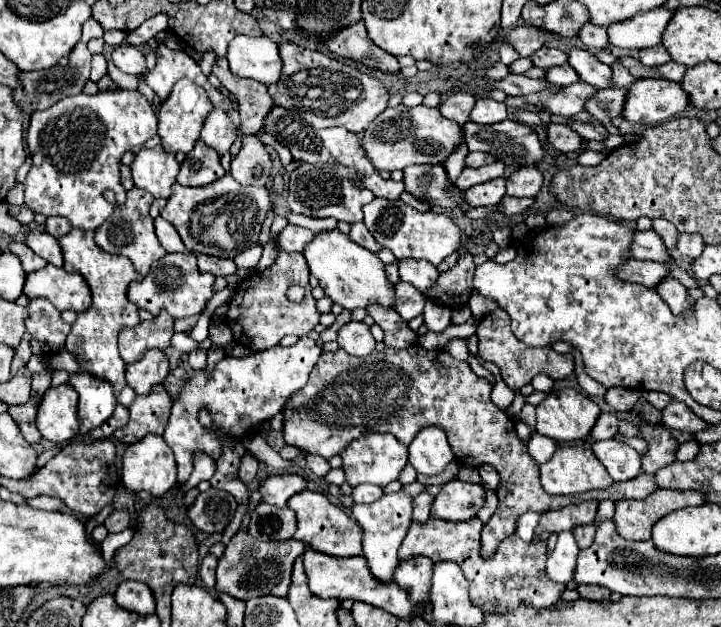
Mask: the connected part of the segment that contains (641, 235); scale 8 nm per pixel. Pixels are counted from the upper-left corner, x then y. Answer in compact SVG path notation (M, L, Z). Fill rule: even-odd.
M634 231L632 235L632 245L630 245L630 255L634 259L646 259L646 261L672 261L668 255L662 239L658 237L656 231Z

